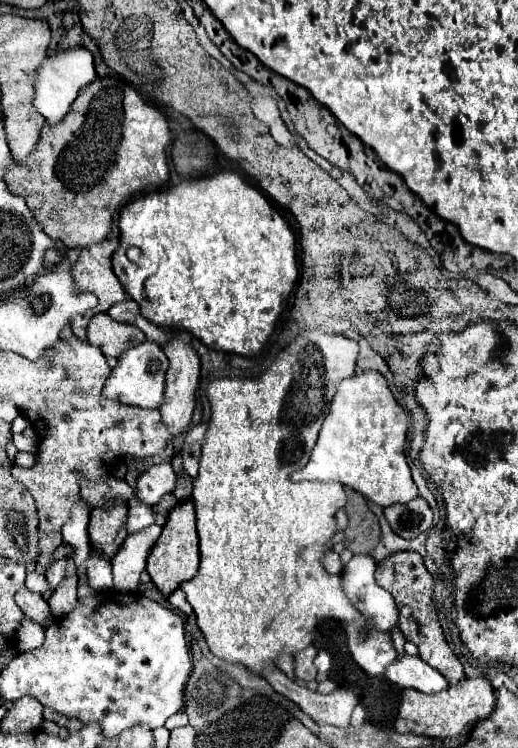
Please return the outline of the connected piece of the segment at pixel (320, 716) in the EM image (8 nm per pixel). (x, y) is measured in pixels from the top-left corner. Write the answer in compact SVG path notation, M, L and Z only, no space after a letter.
M268 668L264 672L264 680L282 696L292 700L302 708L304 714L308 714L314 722L322 724L332 724L332 726L348 726L350 724L350 714L354 706L358 704L358 698L352 690L346 688L336 688L330 694L320 694L316 696L314 690L308 690L306 686L300 686L298 682L286 678L278 668Z

